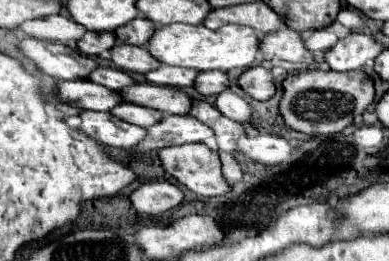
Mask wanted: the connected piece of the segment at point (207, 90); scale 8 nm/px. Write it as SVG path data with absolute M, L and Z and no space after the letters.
M200 72L194 80L194 88L198 90L198 94L202 96L218 96L220 92L224 92L230 86L228 82L228 74L226 72Z

